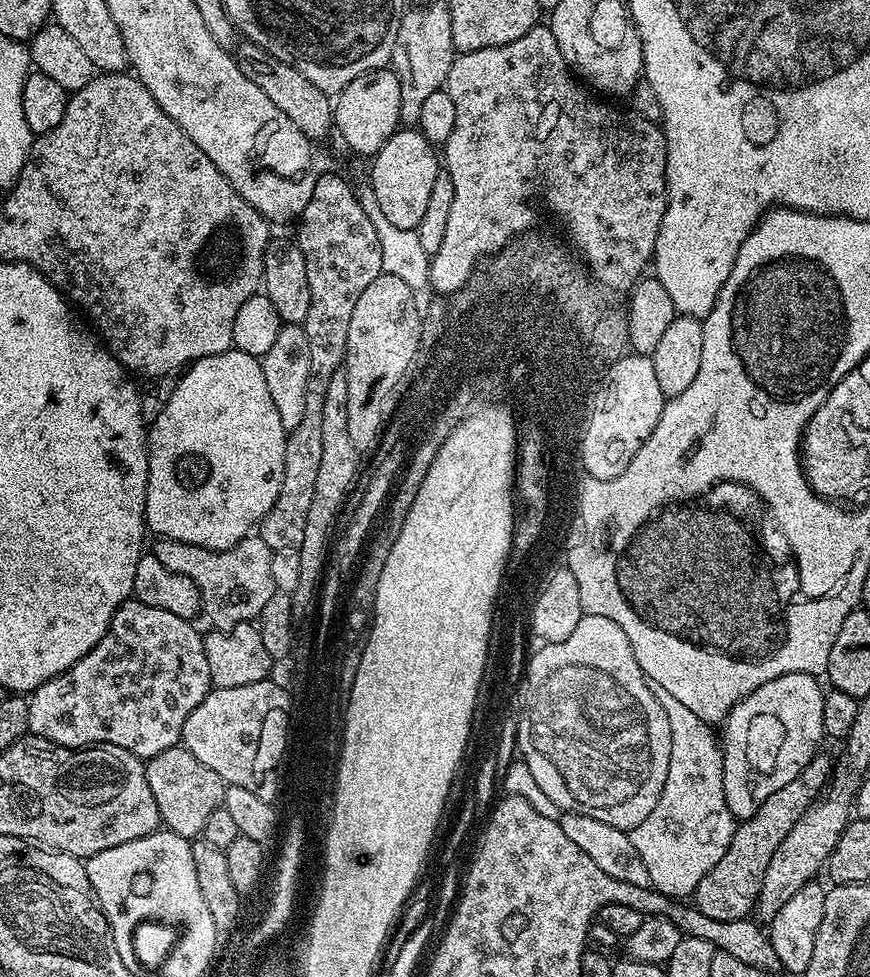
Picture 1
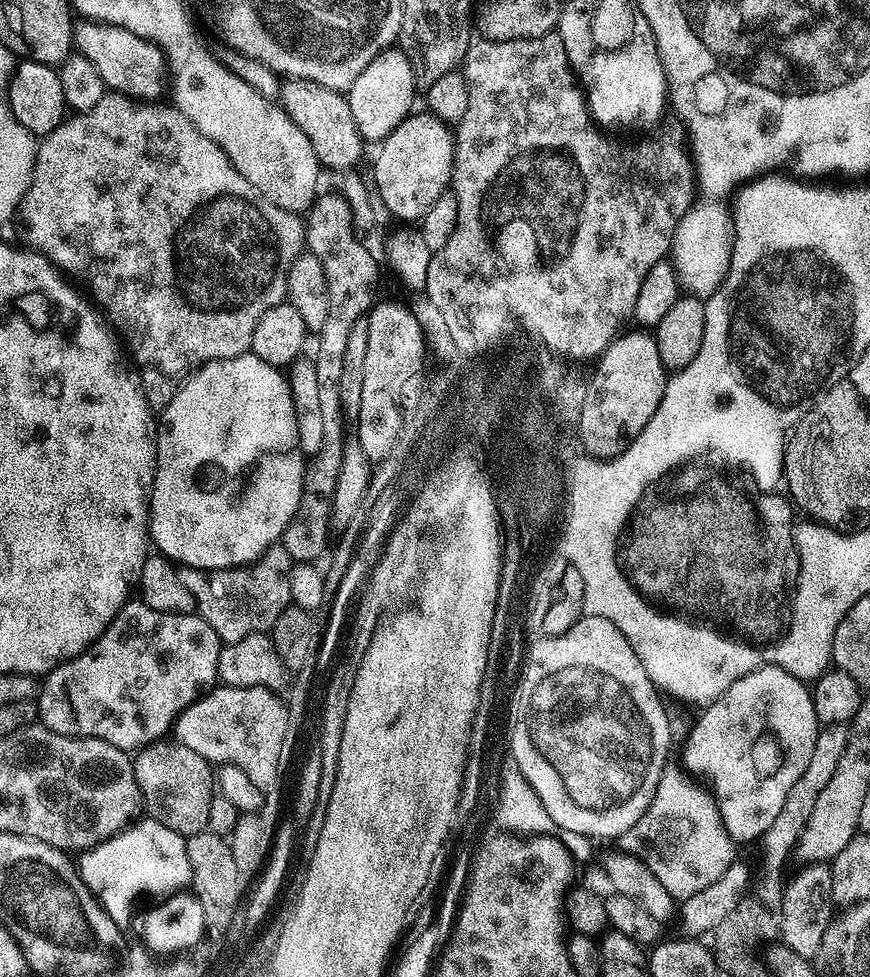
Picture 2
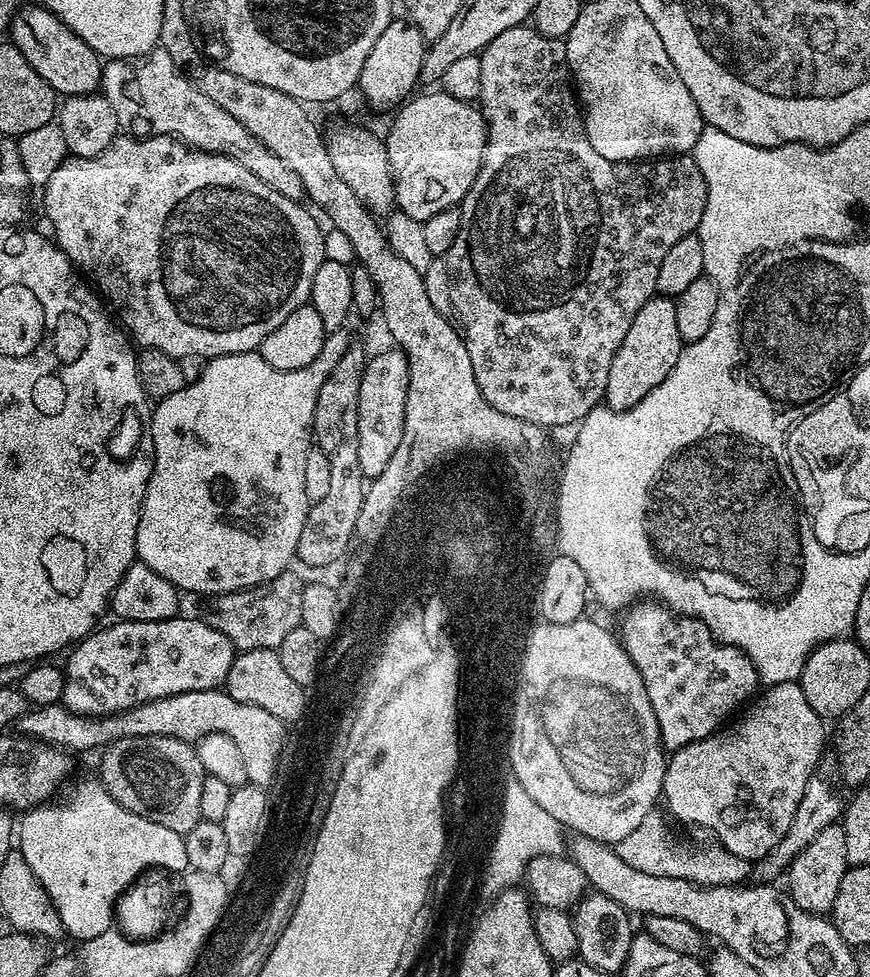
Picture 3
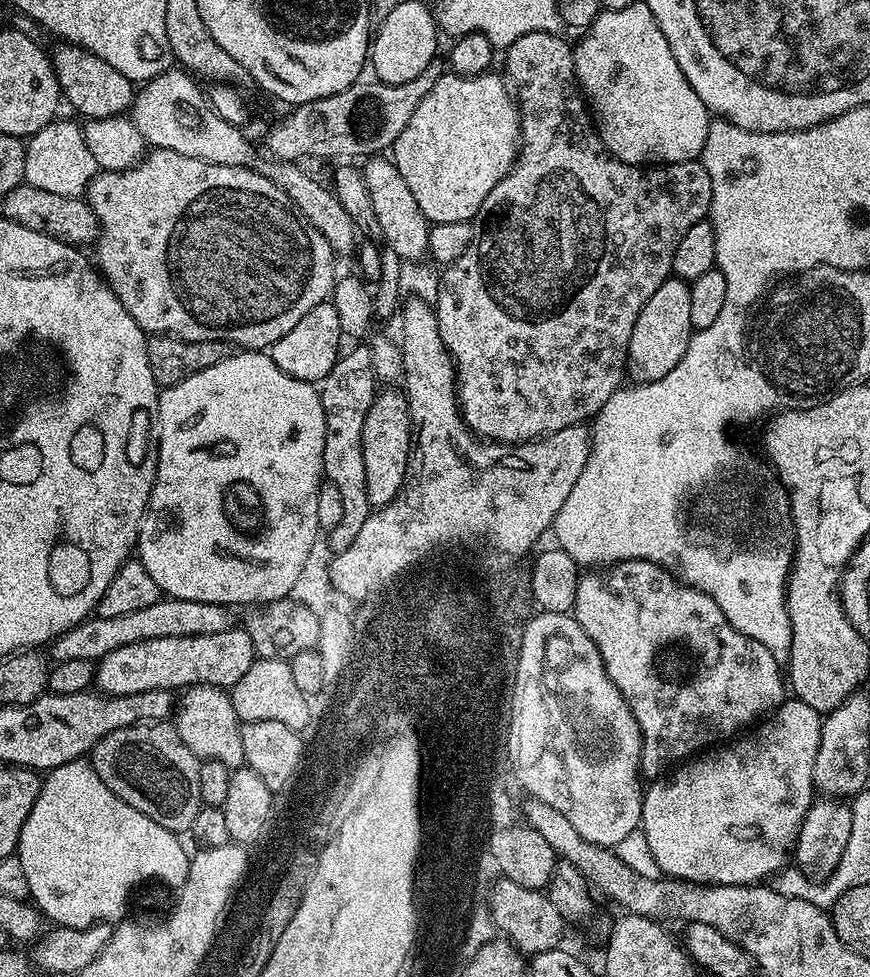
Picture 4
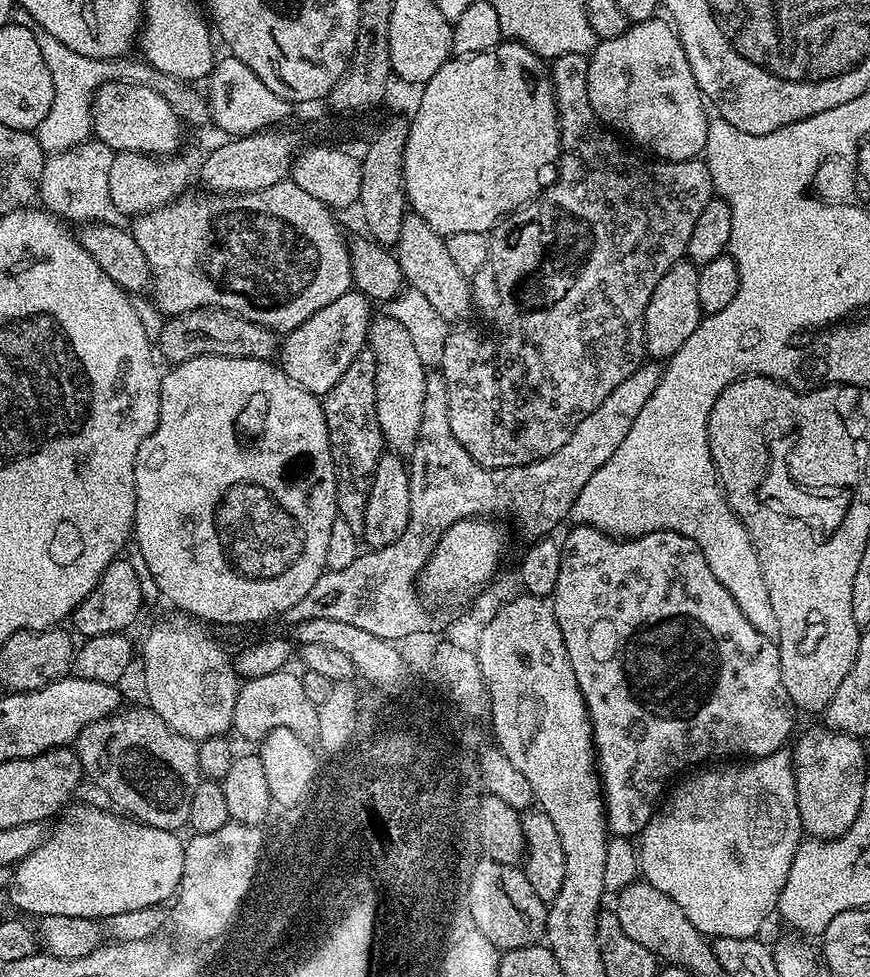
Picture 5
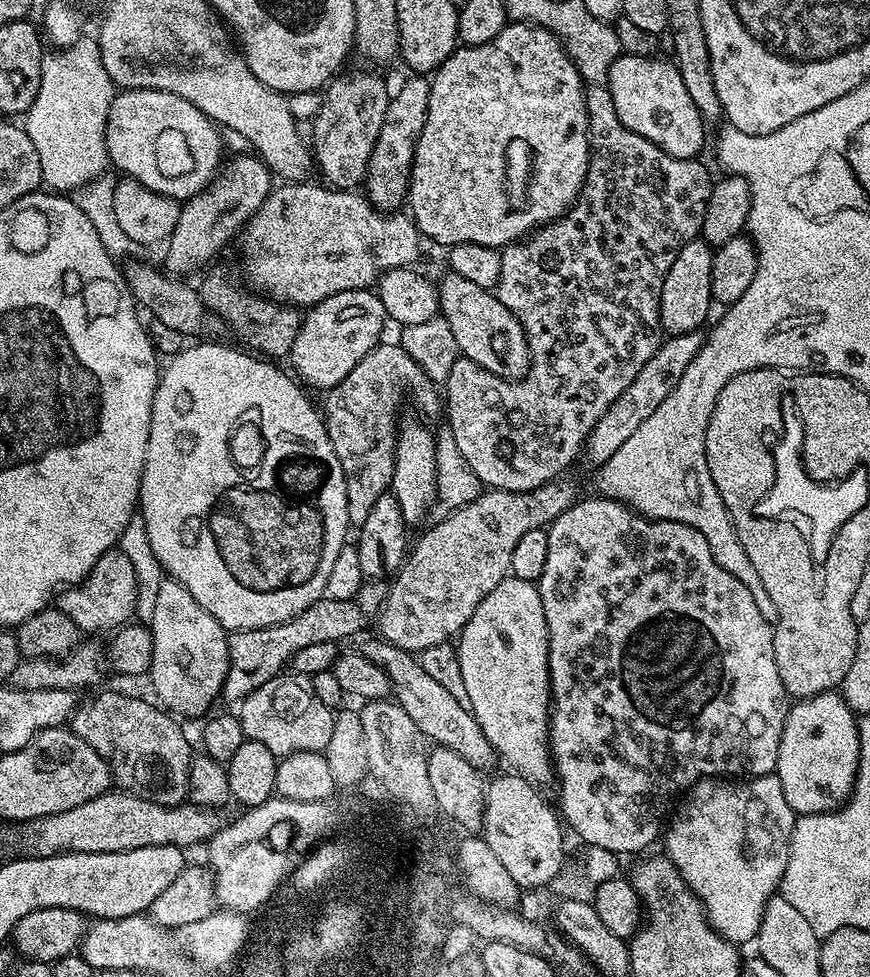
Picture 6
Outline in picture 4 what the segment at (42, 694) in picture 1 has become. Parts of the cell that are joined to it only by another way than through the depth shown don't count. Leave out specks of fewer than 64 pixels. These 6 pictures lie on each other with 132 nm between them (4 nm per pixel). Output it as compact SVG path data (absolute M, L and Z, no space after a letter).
M231 626L214 634L150 638L118 646L100 658L94 684L106 696L125 696L163 688L187 690L198 684L230 690L257 658L254 642L250 642L250 634L242 626Z

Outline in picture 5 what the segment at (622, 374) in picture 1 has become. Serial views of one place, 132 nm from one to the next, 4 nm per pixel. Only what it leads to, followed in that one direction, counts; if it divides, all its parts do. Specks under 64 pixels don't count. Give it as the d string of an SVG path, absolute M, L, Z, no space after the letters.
M685 258L666 270L666 274L662 274L662 282L654 286L654 294L650 294L650 306L646 306L644 315L644 347L649 357L660 362L667 361L700 324L702 313L698 302L699 273L699 267Z

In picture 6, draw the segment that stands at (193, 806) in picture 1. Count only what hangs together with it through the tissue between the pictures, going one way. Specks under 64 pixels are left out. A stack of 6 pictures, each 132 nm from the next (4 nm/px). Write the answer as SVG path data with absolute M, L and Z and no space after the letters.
M100 692L93 700L85 704L83 701L77 707L70 727L74 735L105 760L119 791L172 808L188 800L194 749L187 734L180 729L181 721L163 707L152 704L120 692Z

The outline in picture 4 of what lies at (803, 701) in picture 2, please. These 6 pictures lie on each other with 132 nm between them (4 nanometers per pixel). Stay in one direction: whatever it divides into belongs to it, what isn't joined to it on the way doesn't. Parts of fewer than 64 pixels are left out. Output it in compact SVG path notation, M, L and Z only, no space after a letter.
M795 698L785 699L784 703L759 725L761 728L748 741L736 738L731 742L721 743L719 746L673 767L663 778L653 779L649 783L652 785L647 785L644 793L640 828L646 838L646 846L650 846L650 854L654 858L657 869L665 877L674 880L689 880L692 884L760 884L767 881L764 880L767 876L775 877L789 863L796 847L800 827L808 813L808 807L814 803L812 779L814 778L814 758L818 758L818 742L822 738L821 719L821 713L806 706L806 702Z

